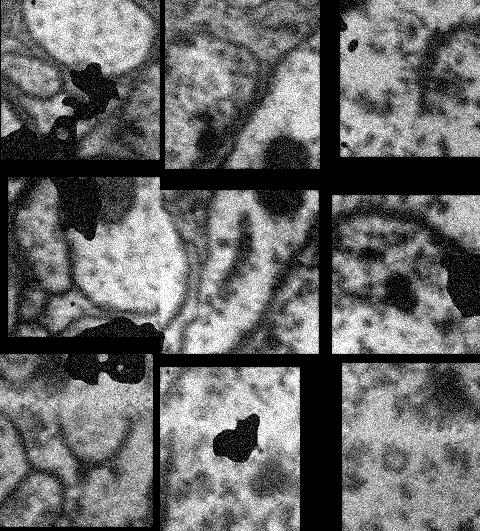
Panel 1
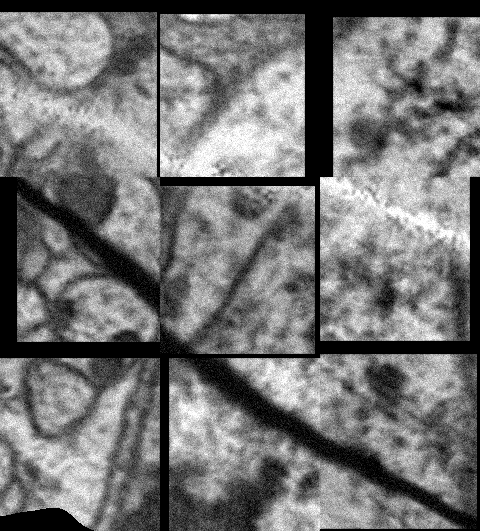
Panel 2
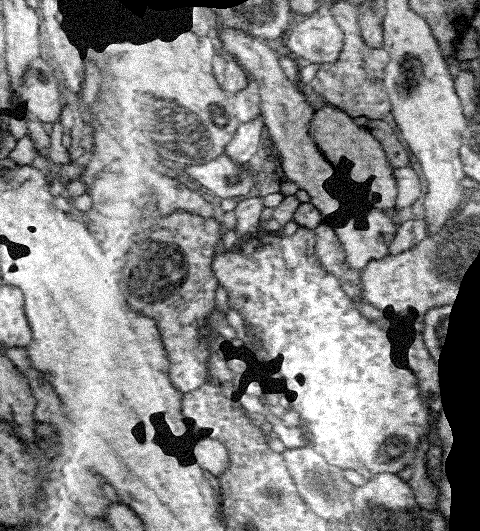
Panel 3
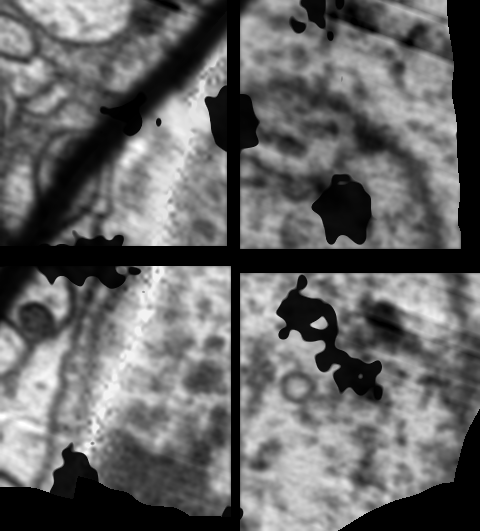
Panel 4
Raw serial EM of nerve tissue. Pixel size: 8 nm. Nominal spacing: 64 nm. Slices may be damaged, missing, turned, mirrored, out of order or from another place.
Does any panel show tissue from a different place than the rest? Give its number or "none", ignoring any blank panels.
3

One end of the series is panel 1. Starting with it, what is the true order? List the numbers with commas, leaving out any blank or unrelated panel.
1, 4, 2

